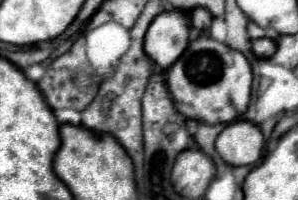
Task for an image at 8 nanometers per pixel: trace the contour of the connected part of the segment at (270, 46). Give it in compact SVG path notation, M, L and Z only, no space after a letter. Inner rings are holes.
M267 37L255 39L255 41L253 41L253 53L255 53L257 57L269 59L269 57L275 53L275 41L273 41L273 39L267 39Z

